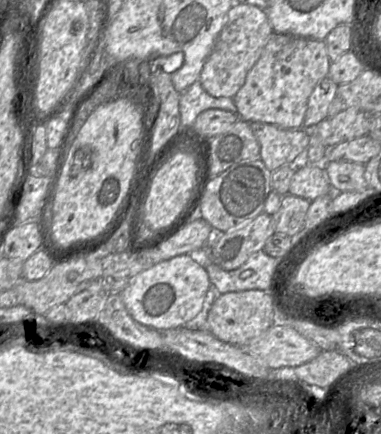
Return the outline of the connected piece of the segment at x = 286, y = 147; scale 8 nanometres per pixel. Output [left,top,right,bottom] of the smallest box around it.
[250,122,309,172]

